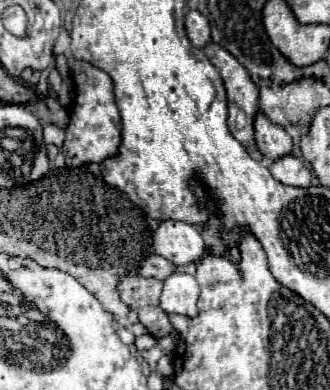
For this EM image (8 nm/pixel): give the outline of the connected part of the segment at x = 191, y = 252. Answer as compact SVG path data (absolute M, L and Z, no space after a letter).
M163 221L153 233L153 251L173 265L187 265L201 259L205 241L201 233L183 221Z

